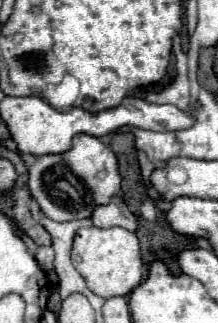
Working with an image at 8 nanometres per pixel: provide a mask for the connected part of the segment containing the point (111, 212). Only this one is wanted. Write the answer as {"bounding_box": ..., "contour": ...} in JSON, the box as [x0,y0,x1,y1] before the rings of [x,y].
{"bounding_box":[91,196,137,232],"contour":[[[113,196],[109,204],[97,206],[91,214],[91,220],[99,228],[121,226],[121,228],[127,228],[131,232],[135,232],[135,228],[137,228],[137,218],[133,216],[133,212],[129,212],[129,208],[121,196]]]}

